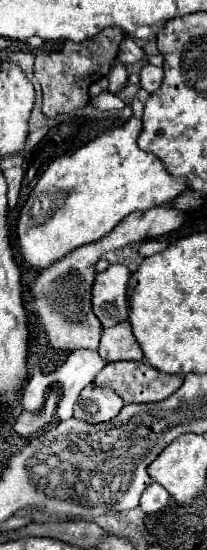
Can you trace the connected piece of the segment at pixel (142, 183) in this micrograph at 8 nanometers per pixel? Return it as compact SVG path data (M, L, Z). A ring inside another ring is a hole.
M131 117L125 125L99 135L97 139L77 149L73 155L59 157L47 167L35 189L29 193L29 199L25 201L17 219L19 249L31 269L43 271L57 259L63 259L69 251L105 237L125 215L165 205L187 189L185 179L173 179L155 155L145 153L137 147L137 137L142 128L141 119Z

